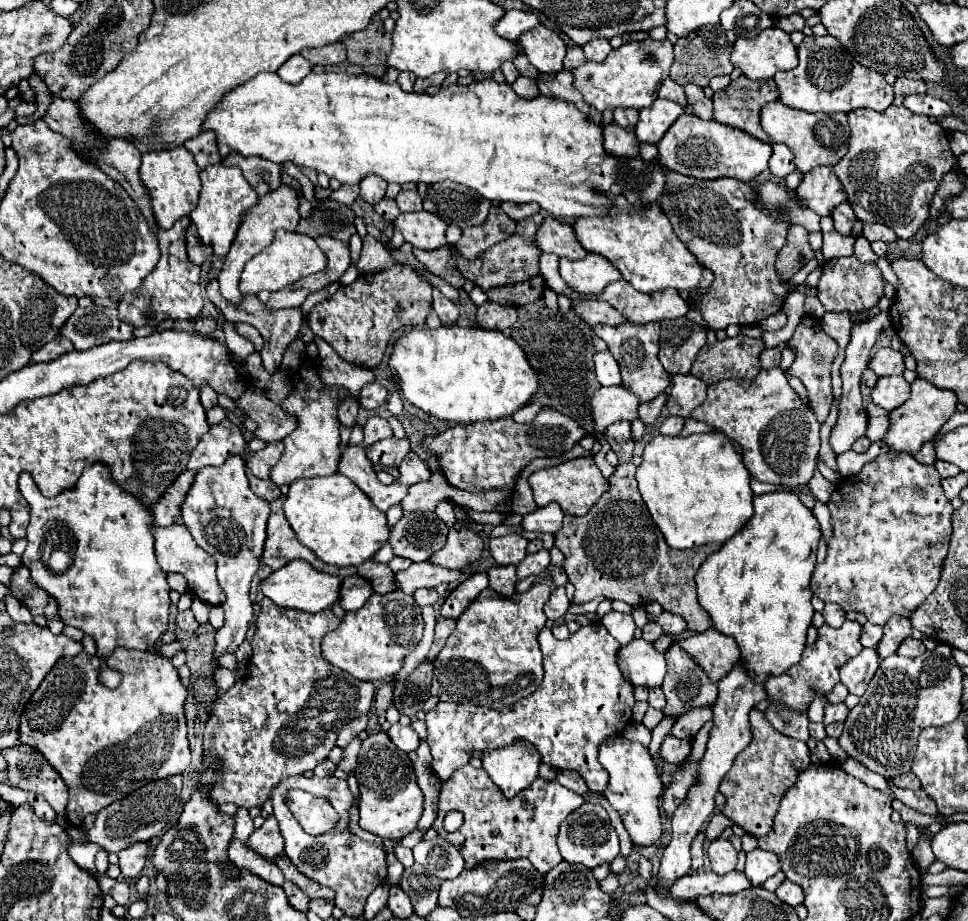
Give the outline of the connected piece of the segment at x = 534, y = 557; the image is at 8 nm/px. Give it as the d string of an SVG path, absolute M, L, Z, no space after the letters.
M540 550L536 554L528 554L524 558L524 562L520 562L516 566L518 570L518 580L524 580L528 576L538 576L538 578L546 578L548 572L546 572L546 566L550 564L550 552L548 550Z

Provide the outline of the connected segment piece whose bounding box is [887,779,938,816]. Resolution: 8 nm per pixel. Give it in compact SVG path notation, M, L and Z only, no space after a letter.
M887 779L887 781L893 793L896 794L896 798L900 802L904 802L906 806L910 806L916 812L922 812L922 814L930 814L930 816L936 816L938 814L936 802L928 794L924 794L922 788L920 790L901 789L894 786L892 779Z

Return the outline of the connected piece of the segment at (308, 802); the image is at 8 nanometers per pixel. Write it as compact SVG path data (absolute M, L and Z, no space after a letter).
M288 790L286 806L304 831L313 836L332 830L338 822L338 814L330 802L302 790Z

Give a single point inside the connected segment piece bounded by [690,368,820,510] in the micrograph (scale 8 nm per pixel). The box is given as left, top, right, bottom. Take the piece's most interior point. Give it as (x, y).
(779, 434)

